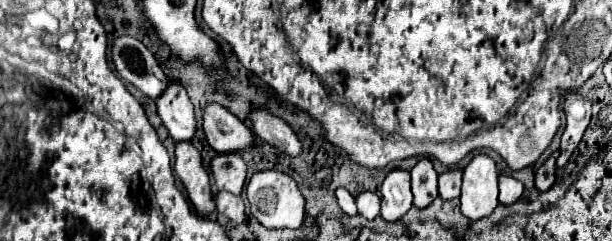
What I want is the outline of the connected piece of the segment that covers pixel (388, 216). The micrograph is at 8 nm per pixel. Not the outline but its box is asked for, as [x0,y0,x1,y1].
[381,169,413,221]

